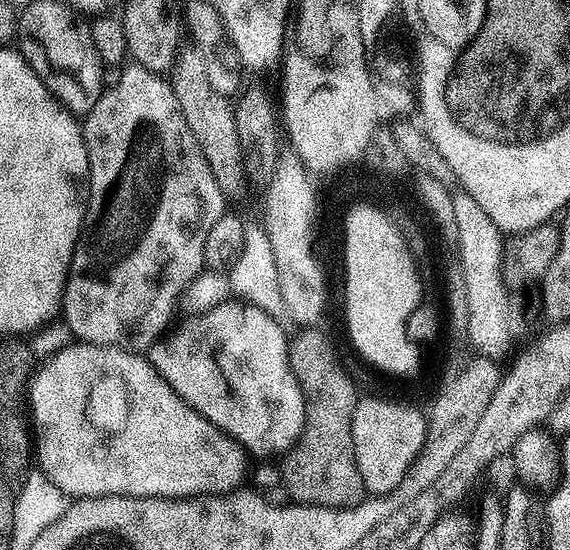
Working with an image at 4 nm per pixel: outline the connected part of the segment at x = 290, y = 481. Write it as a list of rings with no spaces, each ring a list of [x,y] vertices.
[[[305,326],[300,329],[301,332],[297,337],[289,340],[289,365],[295,374],[295,378],[299,382],[299,390],[303,394],[303,402],[305,403],[305,425],[301,431],[301,436],[297,439],[296,444],[285,453],[283,463],[280,465],[281,479],[283,481],[284,491],[289,491],[288,499],[298,504],[314,504],[315,506],[323,506],[324,508],[346,508],[347,506],[355,506],[359,501],[365,499],[367,493],[363,486],[363,478],[359,478],[359,470],[355,462],[355,446],[351,442],[351,418],[355,414],[355,406],[359,399],[357,388],[353,385],[351,377],[345,373],[345,368],[341,365],[341,360],[337,357],[337,352],[333,349],[333,344],[320,332],[320,327]]]

